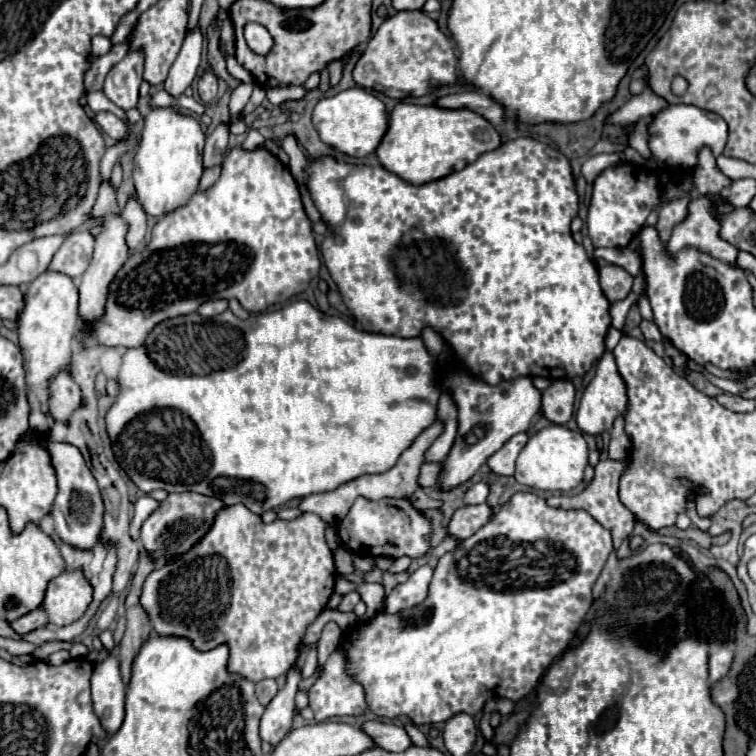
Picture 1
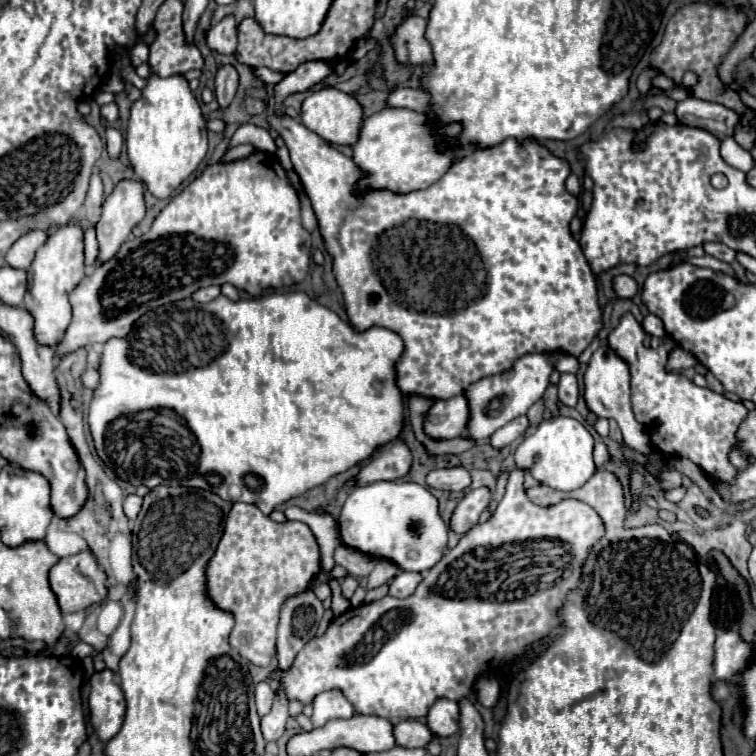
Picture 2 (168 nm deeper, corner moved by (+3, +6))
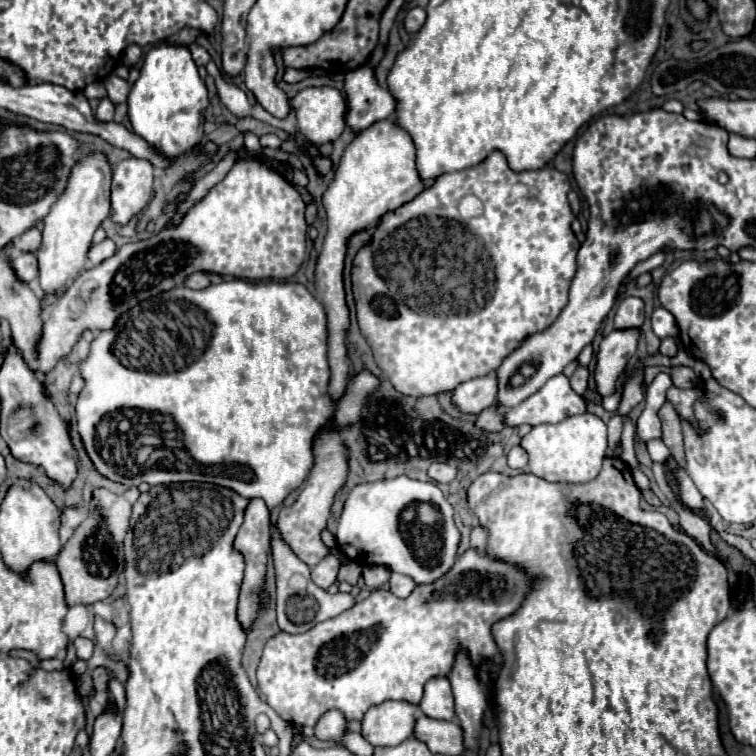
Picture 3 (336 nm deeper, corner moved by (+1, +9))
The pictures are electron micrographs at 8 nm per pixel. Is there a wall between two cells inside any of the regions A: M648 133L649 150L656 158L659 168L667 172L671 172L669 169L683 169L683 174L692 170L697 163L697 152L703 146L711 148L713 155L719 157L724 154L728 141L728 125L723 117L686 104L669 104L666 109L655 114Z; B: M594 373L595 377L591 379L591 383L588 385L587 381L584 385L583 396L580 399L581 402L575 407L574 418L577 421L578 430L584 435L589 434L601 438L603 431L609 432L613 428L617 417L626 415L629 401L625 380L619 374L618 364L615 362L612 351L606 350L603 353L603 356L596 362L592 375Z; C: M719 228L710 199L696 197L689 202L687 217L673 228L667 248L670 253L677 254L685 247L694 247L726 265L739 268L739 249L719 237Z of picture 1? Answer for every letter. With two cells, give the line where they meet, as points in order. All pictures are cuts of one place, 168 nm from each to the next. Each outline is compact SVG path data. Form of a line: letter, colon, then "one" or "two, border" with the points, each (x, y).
A: one
B: one
C: one

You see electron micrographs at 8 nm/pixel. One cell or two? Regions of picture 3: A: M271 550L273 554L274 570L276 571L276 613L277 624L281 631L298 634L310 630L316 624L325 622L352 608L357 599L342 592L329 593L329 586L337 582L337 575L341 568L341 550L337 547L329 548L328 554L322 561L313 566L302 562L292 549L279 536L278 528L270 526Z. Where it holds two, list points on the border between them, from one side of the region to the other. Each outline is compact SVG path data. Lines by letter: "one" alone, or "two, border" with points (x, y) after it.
A: two, border (311, 566), (310, 578), (319, 587), (326, 590)

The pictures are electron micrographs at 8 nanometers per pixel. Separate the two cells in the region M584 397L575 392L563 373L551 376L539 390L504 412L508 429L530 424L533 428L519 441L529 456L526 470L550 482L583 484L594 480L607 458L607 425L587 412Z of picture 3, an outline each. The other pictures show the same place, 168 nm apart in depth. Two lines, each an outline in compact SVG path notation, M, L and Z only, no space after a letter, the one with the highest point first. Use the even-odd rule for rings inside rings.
M563 373L556 374L526 400L505 411L505 422L508 429L519 427L521 424L556 424L569 416L585 414L587 405L584 400L583 395L572 389L567 376Z
M590 412L569 416L562 422L537 424L520 440L529 456L526 470L550 482L583 484L594 480L607 458L607 425Z

